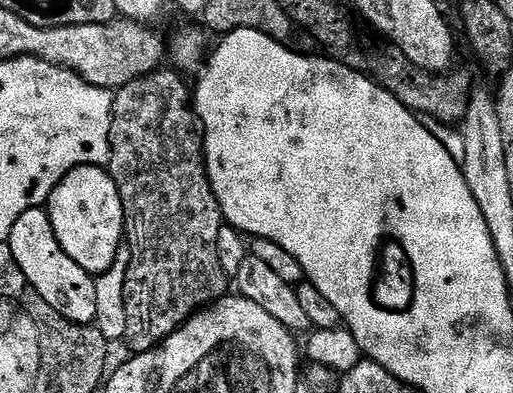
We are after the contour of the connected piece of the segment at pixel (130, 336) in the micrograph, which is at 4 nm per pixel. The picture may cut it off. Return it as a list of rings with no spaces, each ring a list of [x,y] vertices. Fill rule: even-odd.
[[[159,67],[114,93],[108,170],[123,200],[124,241],[130,247],[130,266],[124,279],[128,327],[122,341],[134,355],[161,344],[199,309],[213,305],[228,293],[228,278],[216,255],[216,239],[224,224],[220,203],[216,203],[208,179],[192,93],[180,78],[173,68]]]

